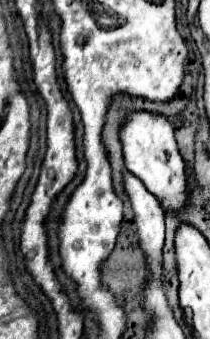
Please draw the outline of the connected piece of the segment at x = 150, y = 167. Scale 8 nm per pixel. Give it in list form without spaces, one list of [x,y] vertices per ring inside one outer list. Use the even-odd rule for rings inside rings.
[[[145,110],[129,112],[119,130],[119,138],[123,144],[123,160],[129,172],[137,174],[145,188],[157,196],[163,204],[163,210],[177,210],[187,202],[187,184],[185,184],[185,164],[181,160],[173,126],[163,114],[153,114]]]

